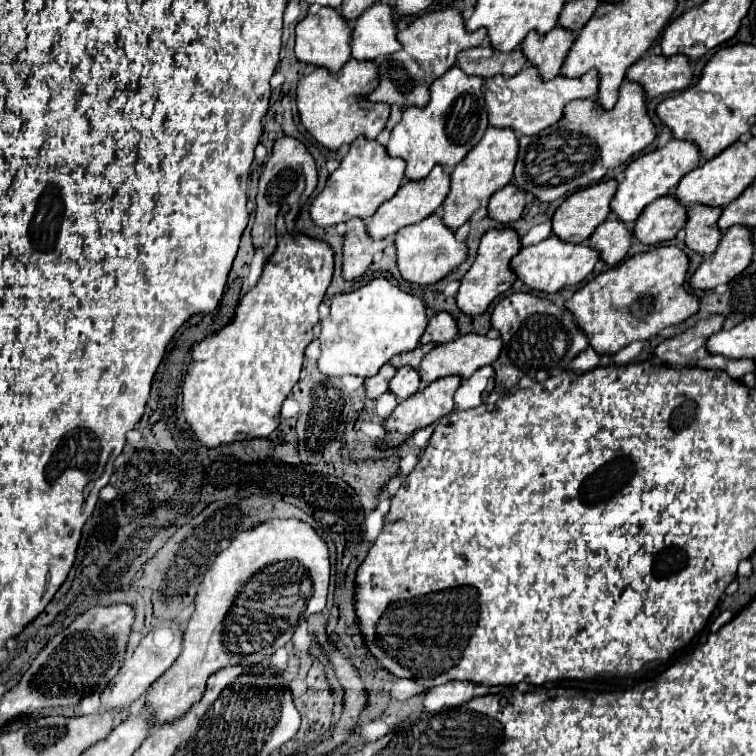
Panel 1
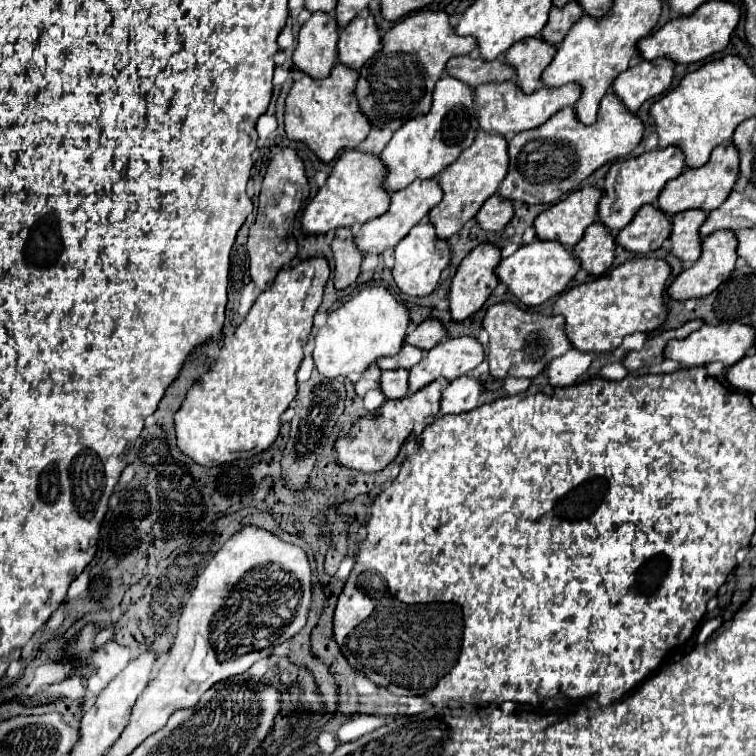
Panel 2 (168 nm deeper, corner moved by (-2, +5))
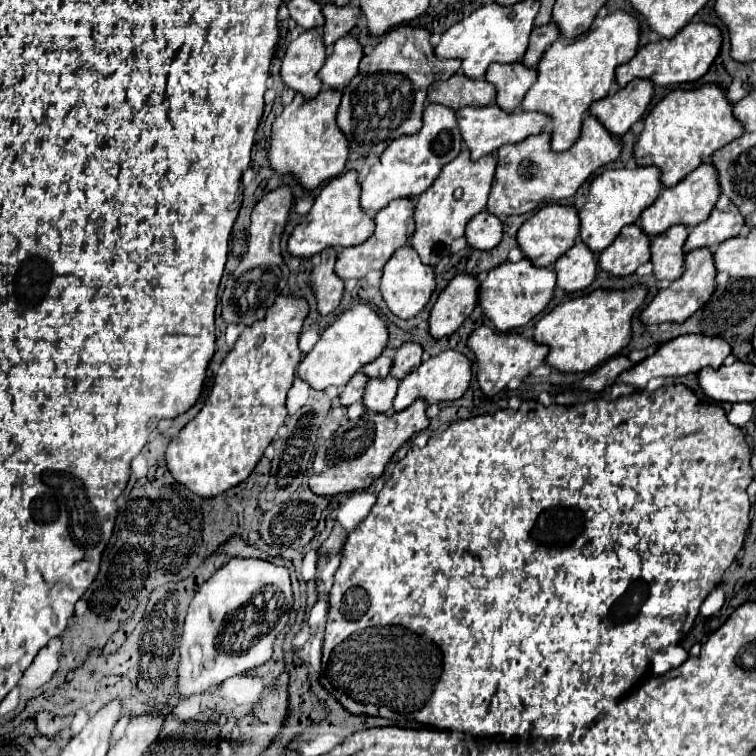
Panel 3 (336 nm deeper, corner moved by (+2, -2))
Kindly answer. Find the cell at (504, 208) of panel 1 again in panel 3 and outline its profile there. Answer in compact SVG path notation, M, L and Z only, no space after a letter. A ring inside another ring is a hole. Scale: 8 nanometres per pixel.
M485 210L467 224L465 238L477 250L491 250L501 242L501 230L501 220Z

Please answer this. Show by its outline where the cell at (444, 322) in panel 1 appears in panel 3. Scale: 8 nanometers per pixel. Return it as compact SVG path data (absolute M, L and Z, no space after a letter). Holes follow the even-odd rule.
M407 342L407 344L403 344L403 346L397 350L395 358L393 358L393 370L391 370L391 374L401 380L403 376L407 376L407 374L413 372L415 368L419 368L421 356L423 356L421 344L417 344L417 342Z

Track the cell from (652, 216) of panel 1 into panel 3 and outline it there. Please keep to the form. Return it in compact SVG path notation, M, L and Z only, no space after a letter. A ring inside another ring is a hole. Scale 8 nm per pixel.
M631 224L619 232L619 240L599 254L599 266L613 276L633 274L641 264L651 260L651 238L639 224Z

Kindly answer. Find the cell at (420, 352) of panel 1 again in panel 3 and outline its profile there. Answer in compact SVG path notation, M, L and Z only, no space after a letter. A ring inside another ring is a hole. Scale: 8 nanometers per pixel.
M383 354L377 360L373 360L371 364L365 364L361 368L361 372L365 372L369 378L385 378L391 374L391 366L393 366L393 360Z

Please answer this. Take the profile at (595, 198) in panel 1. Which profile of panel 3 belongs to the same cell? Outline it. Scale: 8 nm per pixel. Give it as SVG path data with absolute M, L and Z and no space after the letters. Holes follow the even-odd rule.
M545 204L537 214L533 214L517 232L517 242L523 254L537 266L551 266L559 260L579 236L579 210L575 206Z

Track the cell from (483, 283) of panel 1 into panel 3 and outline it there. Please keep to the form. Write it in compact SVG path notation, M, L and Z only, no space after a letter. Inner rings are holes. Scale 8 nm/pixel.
M459 274L447 284L431 310L429 330L433 338L453 334L471 316L479 302L479 288L481 280L473 274Z

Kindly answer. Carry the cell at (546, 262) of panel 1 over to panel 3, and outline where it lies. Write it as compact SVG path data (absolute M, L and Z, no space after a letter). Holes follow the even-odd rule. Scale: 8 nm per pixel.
M521 258L519 262L505 262L489 270L487 278L481 282L479 302L489 320L497 326L497 330L509 332L519 326L525 326L531 318L535 318L541 310L547 308L553 298L555 284L557 274L551 268L537 268L535 264L531 264L529 258Z

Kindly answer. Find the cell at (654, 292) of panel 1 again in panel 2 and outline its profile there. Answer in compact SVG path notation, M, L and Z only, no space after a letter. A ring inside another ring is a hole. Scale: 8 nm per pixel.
M631 259L591 283L575 285L561 293L551 315L565 317L565 335L575 349L593 355L613 351L621 345L625 335L633 335L635 331L649 333L661 327L657 317L667 311L663 305L663 291L669 273L671 269L663 259Z

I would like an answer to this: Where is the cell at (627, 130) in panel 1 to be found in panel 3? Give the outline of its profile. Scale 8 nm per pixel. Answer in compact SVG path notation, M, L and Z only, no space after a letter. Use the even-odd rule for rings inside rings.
M591 114L583 120L581 136L569 150L551 152L551 132L527 136L527 140L519 144L507 144L497 152L497 172L487 210L495 216L525 214L537 210L541 204L569 198L593 172L609 162L615 162L621 148L621 138L611 136L611 132L607 132L607 128L603 128L603 124L599 124L599 120Z

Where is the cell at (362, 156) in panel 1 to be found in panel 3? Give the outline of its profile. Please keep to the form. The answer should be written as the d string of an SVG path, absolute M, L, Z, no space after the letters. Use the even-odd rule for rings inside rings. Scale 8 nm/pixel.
M347 170L347 172L339 174L337 178L329 180L321 188L319 196L315 198L311 212L291 232L287 250L299 258L311 258L313 254L317 254L329 246L343 248L343 246L355 246L355 244L365 242L375 230L375 220L361 208L359 196L361 196L361 184L357 180L355 170Z

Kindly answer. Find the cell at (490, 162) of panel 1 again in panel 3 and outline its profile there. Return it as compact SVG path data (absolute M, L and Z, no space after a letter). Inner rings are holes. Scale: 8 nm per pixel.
M465 148L455 160L443 166L437 180L417 198L417 206L415 206L417 228L411 238L411 244L417 250L423 264L435 266L443 256L447 256L453 240L465 234L467 222L475 214L485 210L491 182L495 176L495 166L497 166L495 156L483 156L479 160L471 160L471 154Z

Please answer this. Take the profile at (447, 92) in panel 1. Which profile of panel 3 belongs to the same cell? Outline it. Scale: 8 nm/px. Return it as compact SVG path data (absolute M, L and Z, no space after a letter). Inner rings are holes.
M427 104L423 112L423 128L417 134L405 134L393 140L379 162L371 166L371 172L361 184L361 206L365 210L381 210L395 198L415 198L423 194L441 168L451 162L463 148L463 138L457 126L457 112L443 104Z

